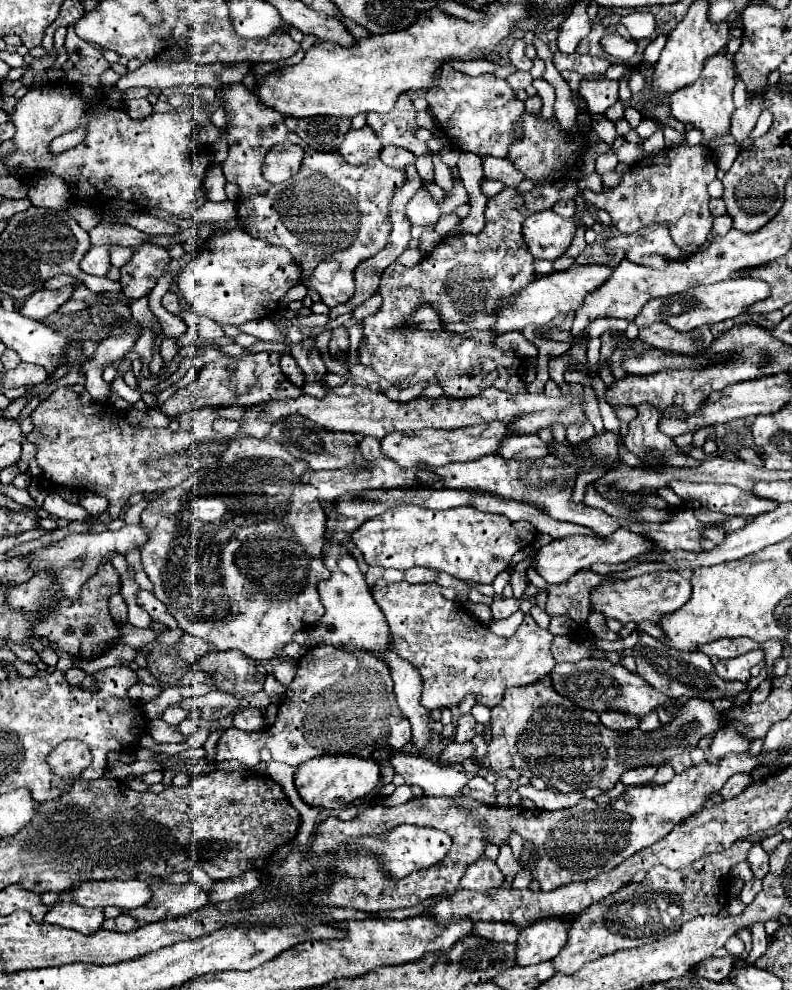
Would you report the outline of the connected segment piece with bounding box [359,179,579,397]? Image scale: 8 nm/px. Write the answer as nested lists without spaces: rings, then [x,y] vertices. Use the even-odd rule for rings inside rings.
[[[571,179],[539,185],[525,197],[519,195],[515,187],[505,187],[499,195],[487,201],[485,229],[479,235],[449,235],[429,255],[425,255],[417,267],[407,269],[403,265],[391,265],[385,269],[379,285],[383,305],[375,315],[363,321],[365,343],[359,347],[359,361],[377,373],[385,373],[385,363],[389,365],[389,371],[395,371],[395,365],[399,363],[415,367],[415,361],[429,361],[429,365],[439,365],[433,363],[433,343],[439,347],[439,343],[449,345],[455,341],[457,345],[467,345],[471,359],[469,365],[455,365],[457,375],[449,375],[443,383],[445,395],[477,395],[489,385],[509,393],[525,391],[525,383],[517,373],[523,365],[519,353],[515,349],[491,347],[491,343],[499,337],[499,333],[493,329],[497,321],[495,313],[499,311],[501,301],[509,305],[535,279],[533,257],[521,233],[523,217],[545,211],[561,199],[575,199],[577,191],[579,187]],[[425,303],[433,305],[433,309],[441,315],[439,319],[443,323],[443,329],[403,329],[411,313]],[[469,317],[473,317],[473,321],[469,321]],[[485,357],[489,363],[481,363]]]

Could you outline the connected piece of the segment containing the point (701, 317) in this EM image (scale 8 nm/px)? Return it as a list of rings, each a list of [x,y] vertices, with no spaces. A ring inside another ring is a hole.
[[[743,277],[743,279],[727,279],[727,281],[719,281],[715,285],[695,285],[679,295],[669,295],[669,297],[663,297],[663,299],[655,299],[655,301],[649,301],[643,311],[635,317],[635,323],[637,327],[647,327],[659,319],[667,321],[673,329],[679,329],[679,331],[693,331],[701,325],[713,325],[713,323],[719,323],[719,321],[725,321],[725,319],[733,319],[733,317],[739,317],[743,313],[747,313],[747,309],[757,303],[757,301],[763,301],[771,297],[771,285],[761,281],[761,279],[753,279],[753,277]]]

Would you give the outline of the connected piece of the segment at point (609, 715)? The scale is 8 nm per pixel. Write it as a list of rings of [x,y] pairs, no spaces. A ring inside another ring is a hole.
[[[613,709],[599,713],[599,719],[603,721],[603,725],[607,725],[611,729],[635,729],[639,725],[637,717],[621,713],[621,711],[613,711]]]

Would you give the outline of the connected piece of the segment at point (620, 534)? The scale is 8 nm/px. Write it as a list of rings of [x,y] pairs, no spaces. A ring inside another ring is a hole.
[[[617,529],[613,535],[609,537],[583,537],[583,535],[571,535],[571,537],[561,537],[561,539],[553,539],[551,543],[543,545],[535,557],[535,569],[537,573],[549,583],[549,585],[559,585],[569,581],[579,569],[583,567],[591,567],[593,563],[611,563],[611,565],[619,565],[625,563],[629,559],[635,559],[647,551],[651,551],[653,545],[647,537],[633,533],[629,529]]]

